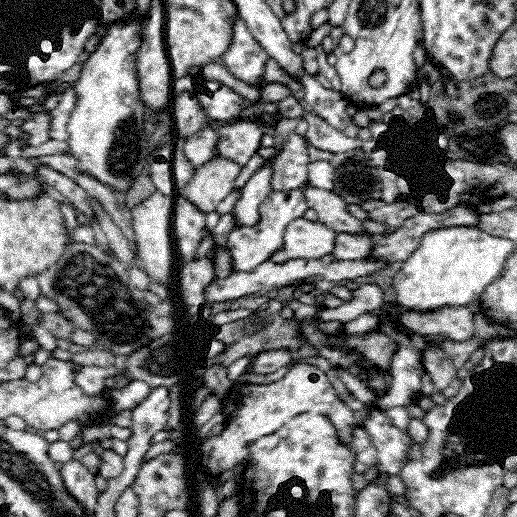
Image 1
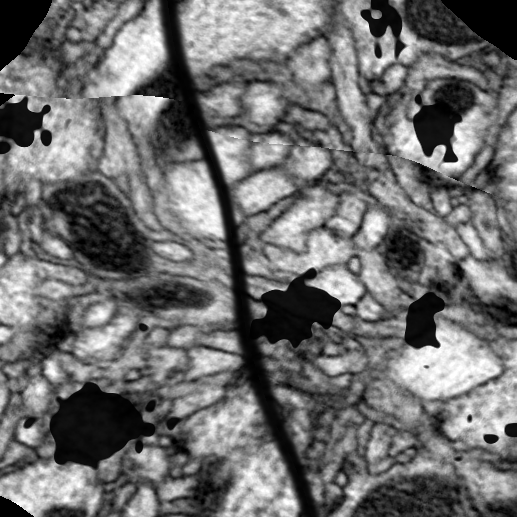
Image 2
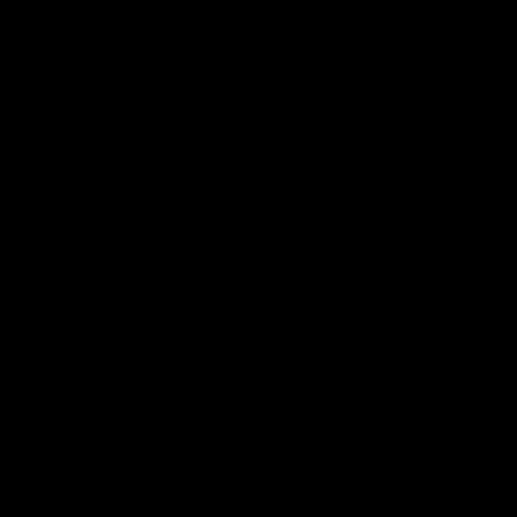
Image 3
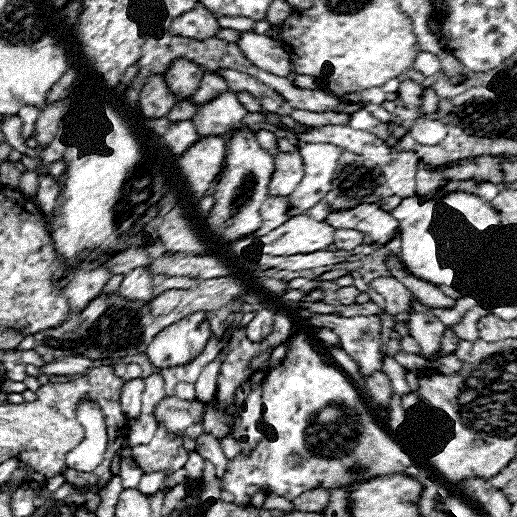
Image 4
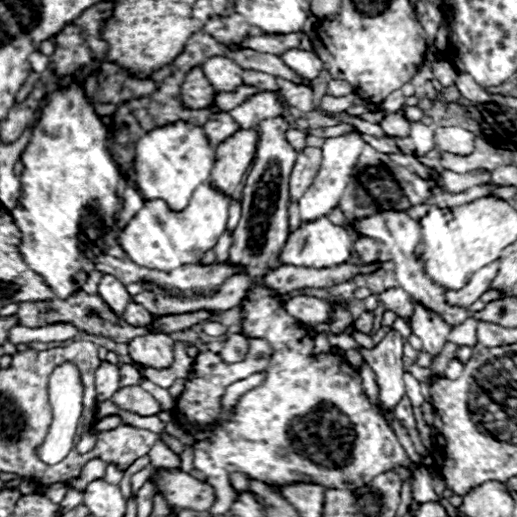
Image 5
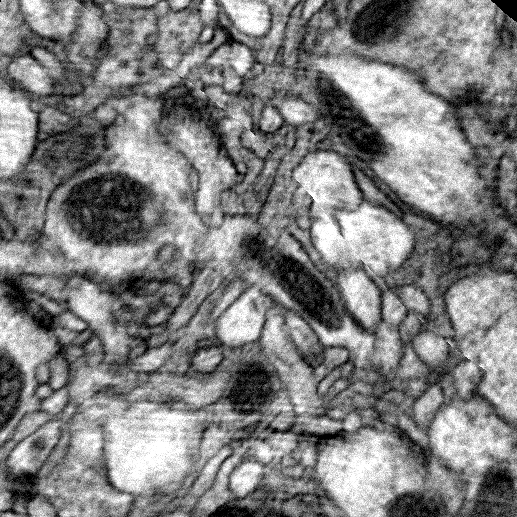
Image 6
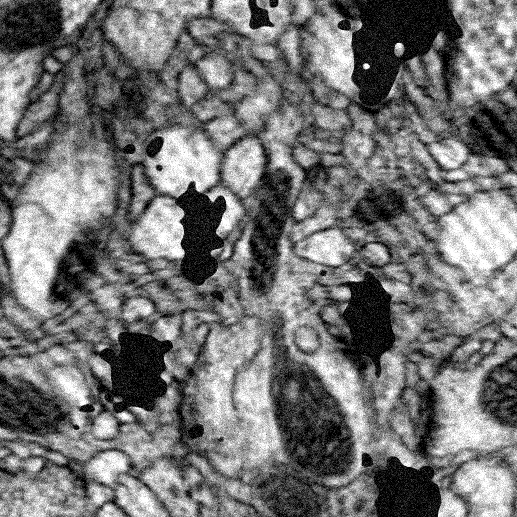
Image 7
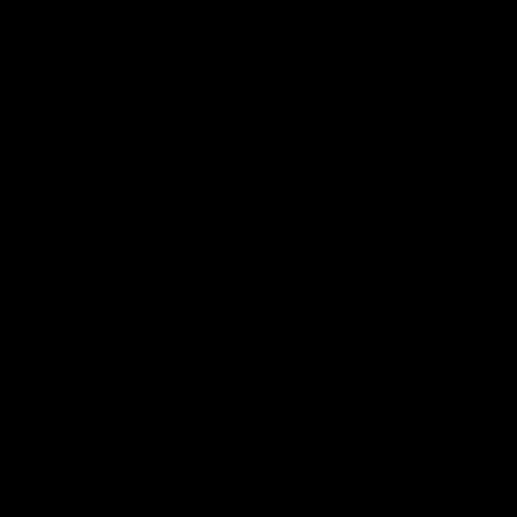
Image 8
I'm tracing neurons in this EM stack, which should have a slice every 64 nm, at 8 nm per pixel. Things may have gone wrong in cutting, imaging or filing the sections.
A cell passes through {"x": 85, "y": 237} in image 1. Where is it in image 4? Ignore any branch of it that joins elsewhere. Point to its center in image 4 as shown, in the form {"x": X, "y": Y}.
{"x": 124, "y": 262}

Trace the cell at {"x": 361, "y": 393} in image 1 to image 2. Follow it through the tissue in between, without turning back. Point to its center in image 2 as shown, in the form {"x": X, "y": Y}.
{"x": 299, "y": 419}

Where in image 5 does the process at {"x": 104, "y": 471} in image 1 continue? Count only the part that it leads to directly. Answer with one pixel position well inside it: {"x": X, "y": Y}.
{"x": 105, "y": 502}

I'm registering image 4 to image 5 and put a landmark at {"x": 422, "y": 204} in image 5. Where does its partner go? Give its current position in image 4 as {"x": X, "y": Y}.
{"x": 400, "y": 198}

